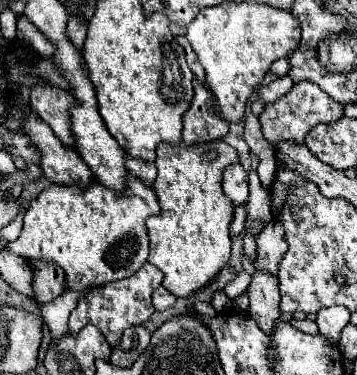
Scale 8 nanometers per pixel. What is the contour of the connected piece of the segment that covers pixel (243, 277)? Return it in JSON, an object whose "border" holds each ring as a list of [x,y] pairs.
{"border":[[[240,272],[232,282],[226,284],[224,294],[226,294],[230,300],[234,300],[234,298],[238,298],[240,294],[246,292],[248,284],[250,284],[250,274],[248,274],[248,272]]]}

